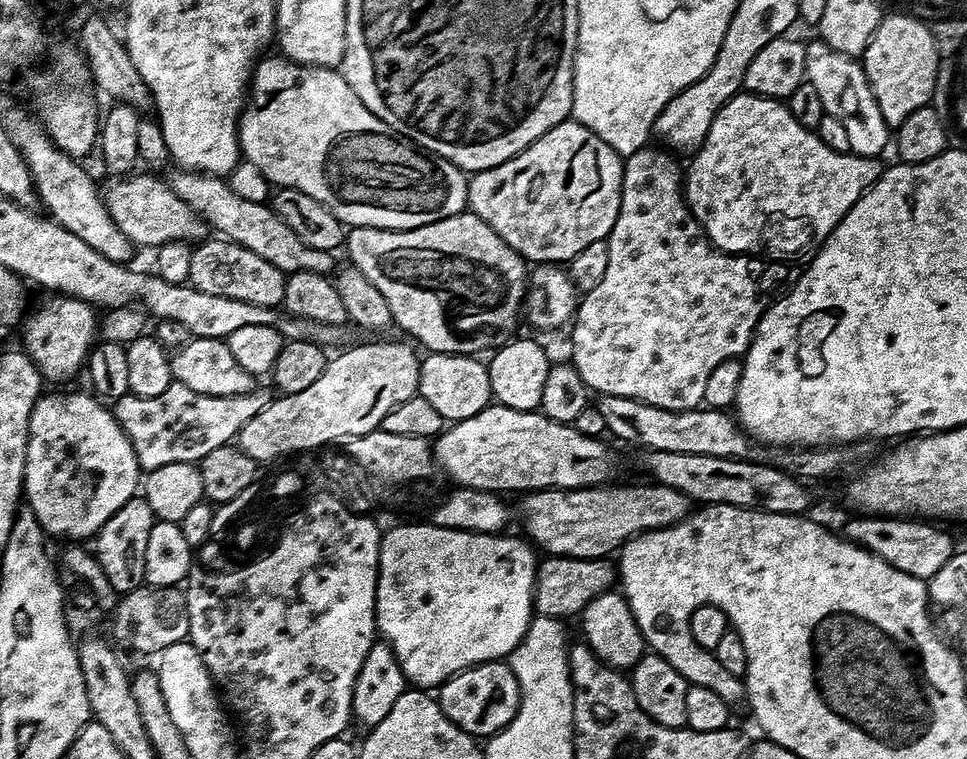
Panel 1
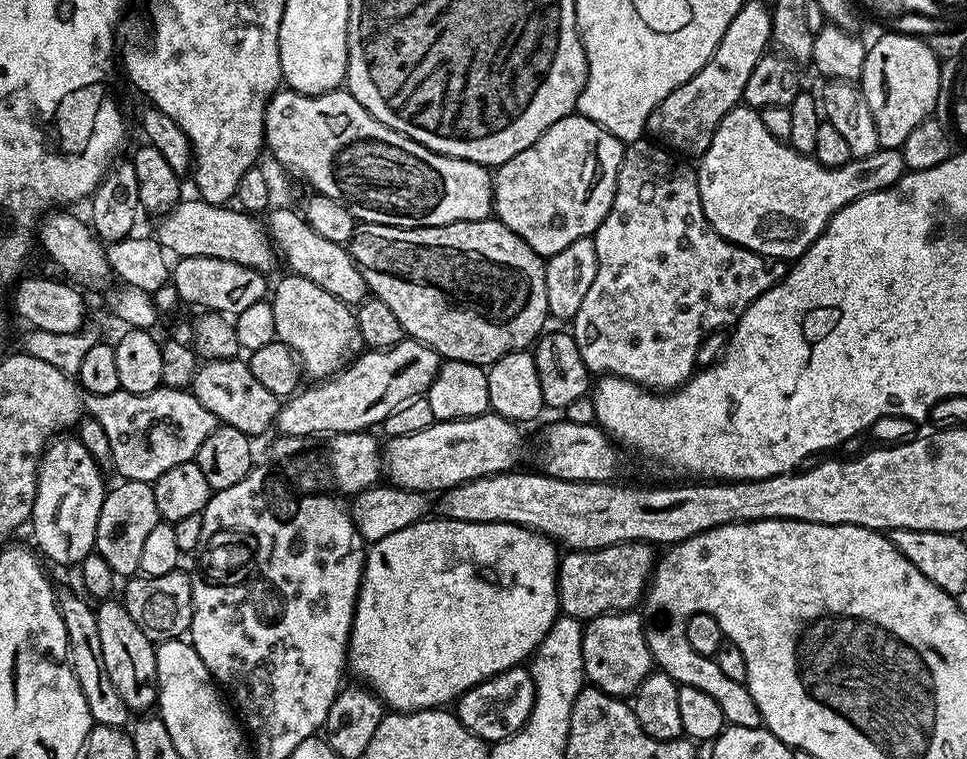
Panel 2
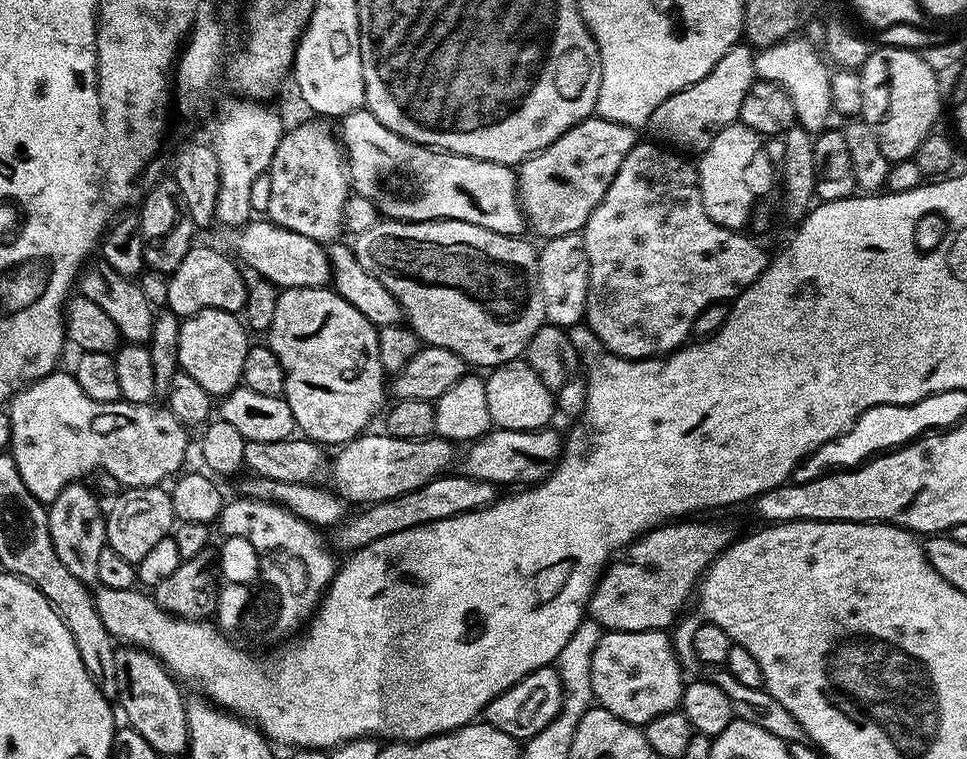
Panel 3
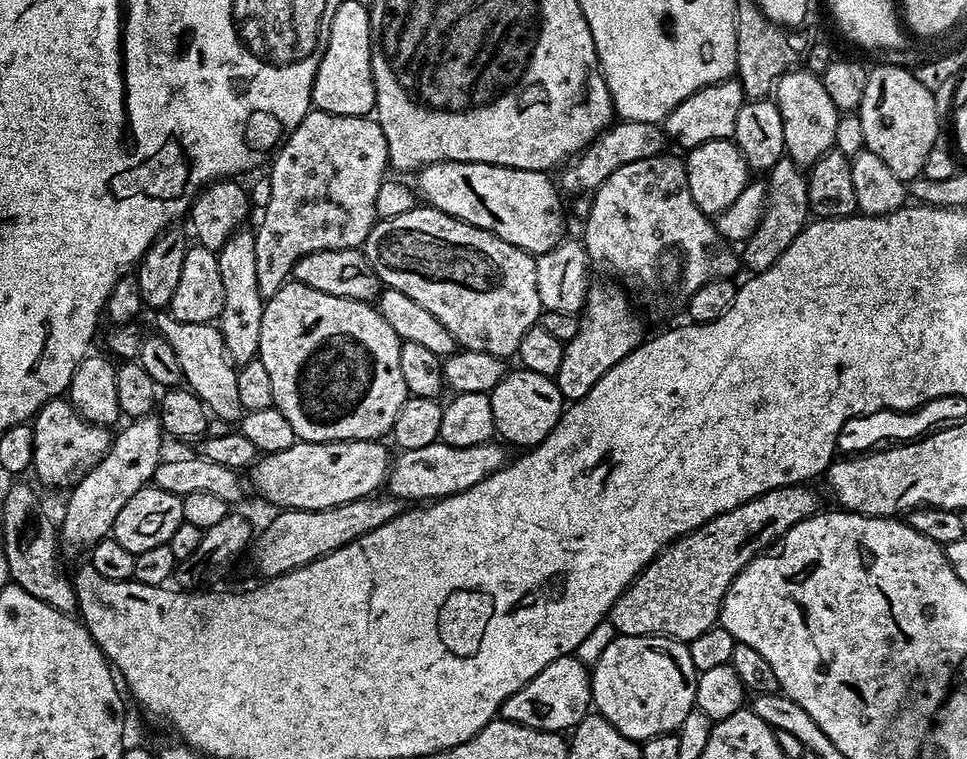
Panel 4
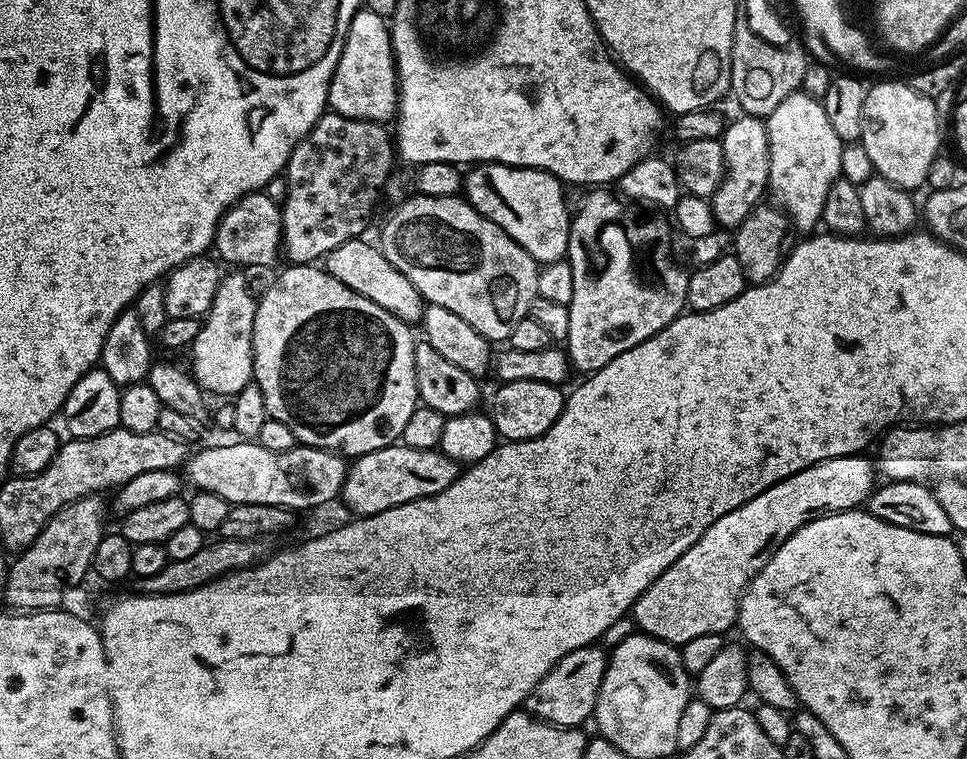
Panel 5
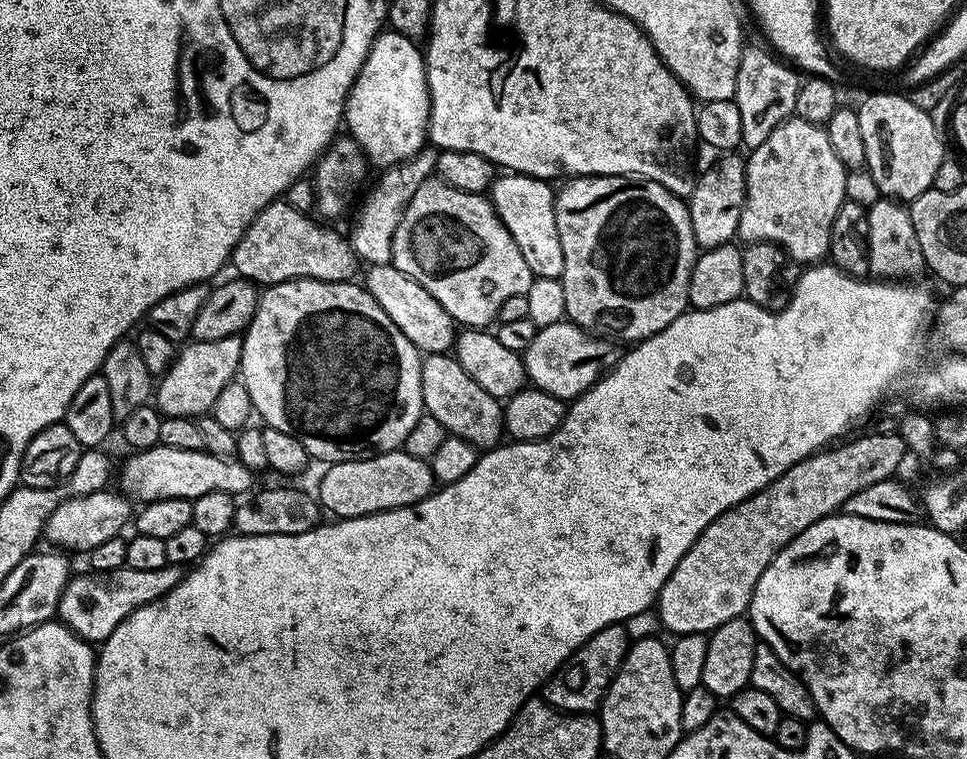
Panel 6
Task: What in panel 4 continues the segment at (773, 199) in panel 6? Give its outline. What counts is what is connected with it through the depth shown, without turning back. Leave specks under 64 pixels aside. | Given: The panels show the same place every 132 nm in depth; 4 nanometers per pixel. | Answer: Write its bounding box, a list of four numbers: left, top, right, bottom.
[774,70,842,166]

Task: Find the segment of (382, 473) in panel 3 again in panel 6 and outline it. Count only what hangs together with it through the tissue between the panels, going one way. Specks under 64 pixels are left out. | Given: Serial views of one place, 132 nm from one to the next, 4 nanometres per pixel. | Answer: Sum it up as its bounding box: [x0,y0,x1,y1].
[118,446,254,502]

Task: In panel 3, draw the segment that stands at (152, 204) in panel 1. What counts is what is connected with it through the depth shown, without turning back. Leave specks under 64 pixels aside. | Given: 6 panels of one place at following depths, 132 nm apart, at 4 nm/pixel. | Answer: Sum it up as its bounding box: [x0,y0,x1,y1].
[231,218,329,289]

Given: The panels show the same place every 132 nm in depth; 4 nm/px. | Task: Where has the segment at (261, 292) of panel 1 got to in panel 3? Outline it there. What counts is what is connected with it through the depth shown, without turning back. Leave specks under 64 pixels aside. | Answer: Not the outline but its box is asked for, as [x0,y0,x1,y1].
[167,246,248,318]

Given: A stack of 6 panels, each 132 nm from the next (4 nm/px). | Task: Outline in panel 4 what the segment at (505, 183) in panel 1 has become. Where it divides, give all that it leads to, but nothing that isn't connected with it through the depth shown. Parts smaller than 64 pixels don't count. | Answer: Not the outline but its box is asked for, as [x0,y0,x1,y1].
[558,120,666,193]

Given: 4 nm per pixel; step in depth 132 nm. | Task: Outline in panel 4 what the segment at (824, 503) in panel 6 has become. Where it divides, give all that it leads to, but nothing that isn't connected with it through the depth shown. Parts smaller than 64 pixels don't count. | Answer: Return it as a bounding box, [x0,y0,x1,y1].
[610,483,822,642]

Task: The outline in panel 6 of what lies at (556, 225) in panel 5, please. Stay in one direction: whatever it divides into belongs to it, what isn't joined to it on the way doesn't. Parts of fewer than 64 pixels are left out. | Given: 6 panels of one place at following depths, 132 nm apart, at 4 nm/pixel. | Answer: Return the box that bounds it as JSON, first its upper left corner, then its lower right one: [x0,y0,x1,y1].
[490,174,564,280]

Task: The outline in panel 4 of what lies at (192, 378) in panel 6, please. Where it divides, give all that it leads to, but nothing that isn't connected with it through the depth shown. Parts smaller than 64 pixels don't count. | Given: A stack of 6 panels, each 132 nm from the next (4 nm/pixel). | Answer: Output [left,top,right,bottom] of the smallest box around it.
[218,230,266,366]

